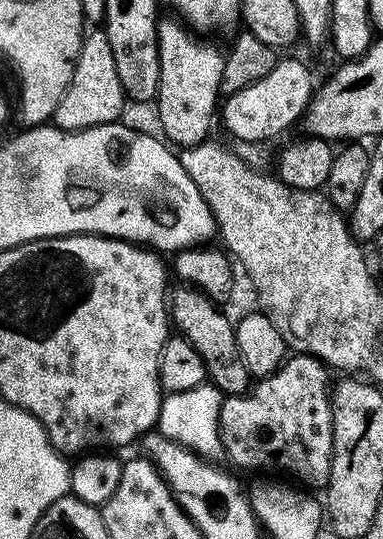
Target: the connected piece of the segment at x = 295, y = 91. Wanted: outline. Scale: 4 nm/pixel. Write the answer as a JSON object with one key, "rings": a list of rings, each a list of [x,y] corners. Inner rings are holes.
{"rings":[[[282,56],[264,80],[256,80],[256,84],[248,84],[248,88],[240,88],[240,92],[229,95],[221,103],[220,122],[226,125],[232,137],[242,142],[266,142],[284,133],[297,118],[299,121],[315,93],[314,78],[309,68],[298,58]]]}

